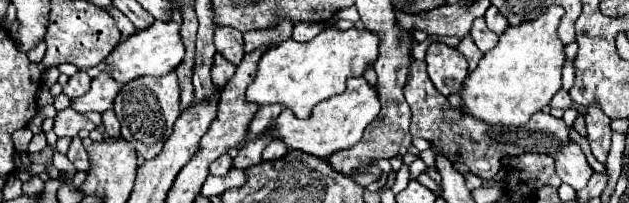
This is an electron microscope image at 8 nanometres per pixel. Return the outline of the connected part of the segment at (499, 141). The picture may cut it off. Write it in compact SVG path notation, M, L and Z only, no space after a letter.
M414 60L410 66L408 80L404 86L404 96L406 96L406 102L410 104L410 108L412 108L412 104L424 102L418 96L426 96L426 102L428 102L428 114L412 116L412 126L410 126L412 134L414 136L428 134L428 140L434 142L436 146L440 146L442 152L450 160L466 164L470 168L470 172L474 172L482 180L486 180L486 164L490 164L488 160L502 160L502 156L508 156L508 154L518 156L518 154L526 154L526 152L542 152L542 154L554 156L556 150L570 140L568 126L564 124L564 120L558 120L546 112L534 114L530 118L530 122L526 122L524 126L506 126L506 130L502 130L502 126L492 126L482 120L470 118L468 114L462 114L462 110L450 106L446 96L442 96L442 94L438 94L438 90L434 90L434 84L430 82L430 78L426 74L426 62L420 62L420 60Z

